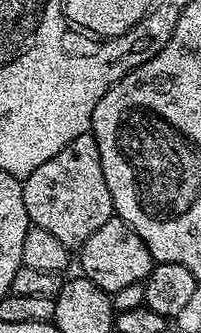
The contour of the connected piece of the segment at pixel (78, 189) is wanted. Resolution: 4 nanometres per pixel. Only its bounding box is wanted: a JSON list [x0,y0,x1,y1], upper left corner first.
[22,134,115,250]

